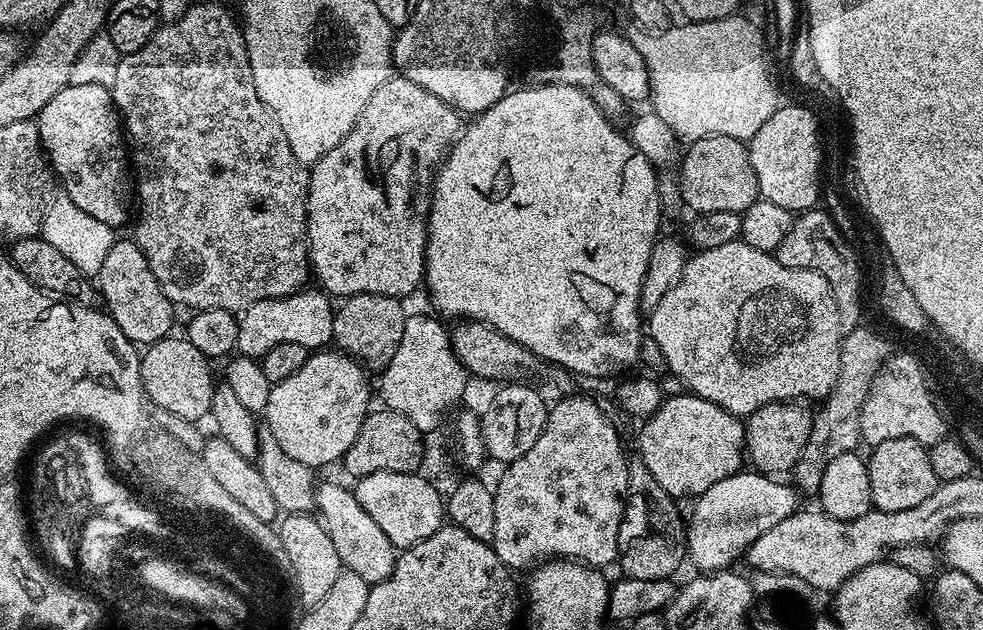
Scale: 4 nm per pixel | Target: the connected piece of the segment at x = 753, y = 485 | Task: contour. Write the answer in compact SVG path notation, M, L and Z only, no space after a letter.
M741 470L714 482L710 490L695 497L696 509L686 520L686 556L701 573L731 569L736 559L743 557L752 543L766 534L782 518L797 511L797 489L791 483L779 484L779 479L755 470Z

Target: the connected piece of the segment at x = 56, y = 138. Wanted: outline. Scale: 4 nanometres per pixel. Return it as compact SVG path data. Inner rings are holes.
M68 84L46 106L42 106L38 117L40 143L51 170L64 183L63 195L78 206L78 210L86 210L98 222L106 222L113 230L128 216L128 180L130 184L130 164L126 159L126 140L122 135L122 121L112 101L112 93L98 85Z

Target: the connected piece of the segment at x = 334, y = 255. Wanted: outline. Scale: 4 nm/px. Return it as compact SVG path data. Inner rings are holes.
M394 74L378 90L374 90L374 95L370 97L370 102L366 102L362 114L358 114L358 122L330 150L330 154L323 156L316 164L311 165L308 177L308 262L310 272L313 277L320 279L319 287L327 292L329 297L343 298L354 294L386 294L397 298L405 298L416 287L424 284L424 255L428 245L428 211L432 209L432 181L436 179L437 171L444 162L444 157L448 155L451 147L456 142L457 136L462 131L462 116L455 108L442 102L430 90L422 90L414 82L410 82L405 76Z

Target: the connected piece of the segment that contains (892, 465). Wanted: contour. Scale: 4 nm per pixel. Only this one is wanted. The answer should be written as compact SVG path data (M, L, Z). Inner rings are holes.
M890 438L871 449L872 457L867 457L870 474L870 494L872 507L877 512L897 512L910 510L910 506L919 506L926 502L938 486L934 470L930 466L928 448L914 438Z

